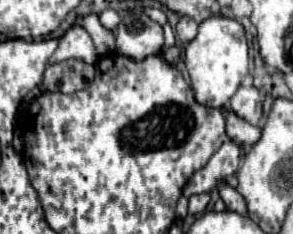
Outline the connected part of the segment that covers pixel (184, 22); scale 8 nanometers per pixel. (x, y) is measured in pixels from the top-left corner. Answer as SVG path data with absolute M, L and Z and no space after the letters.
M180 16L178 24L176 24L176 36L178 36L184 44L188 44L188 42L194 40L196 32L198 32L198 24L196 24L192 18L188 18L188 16Z

